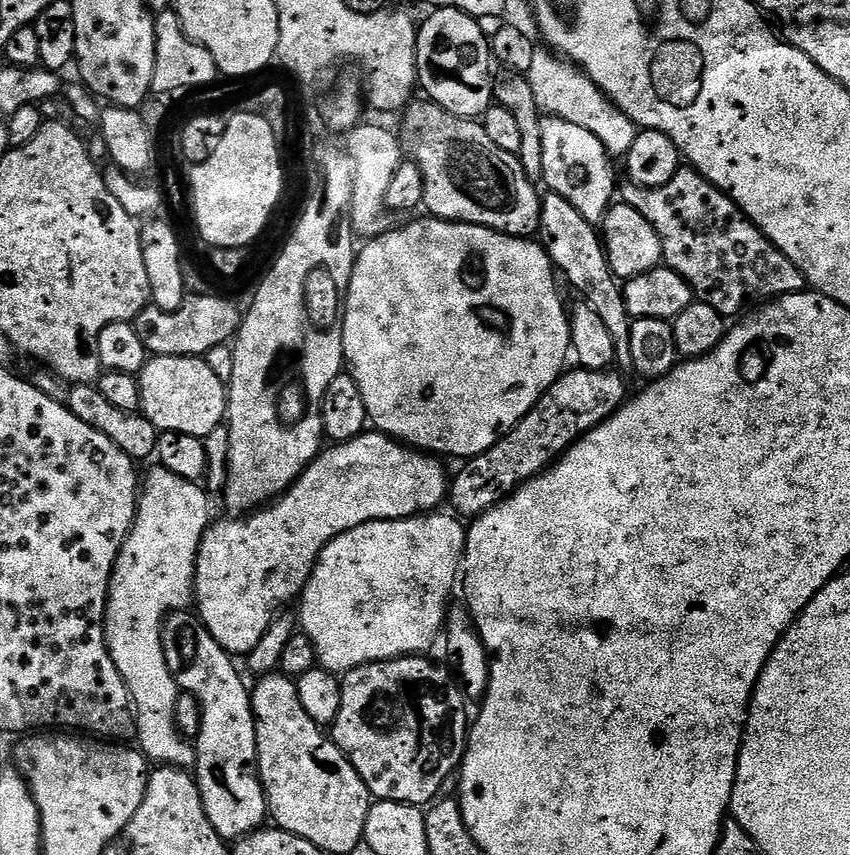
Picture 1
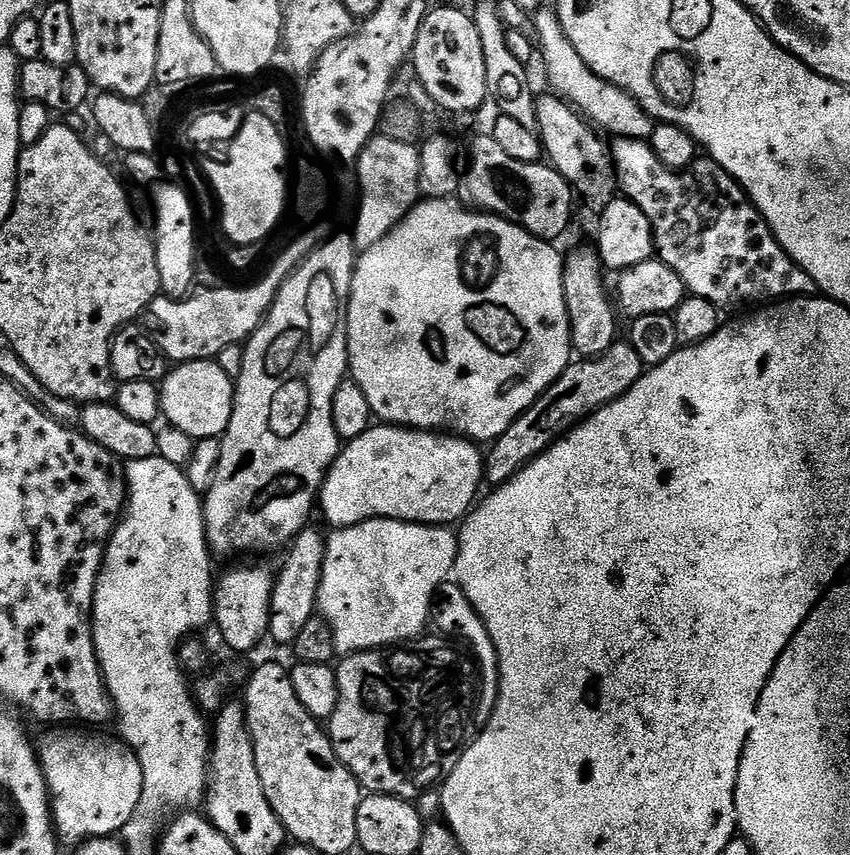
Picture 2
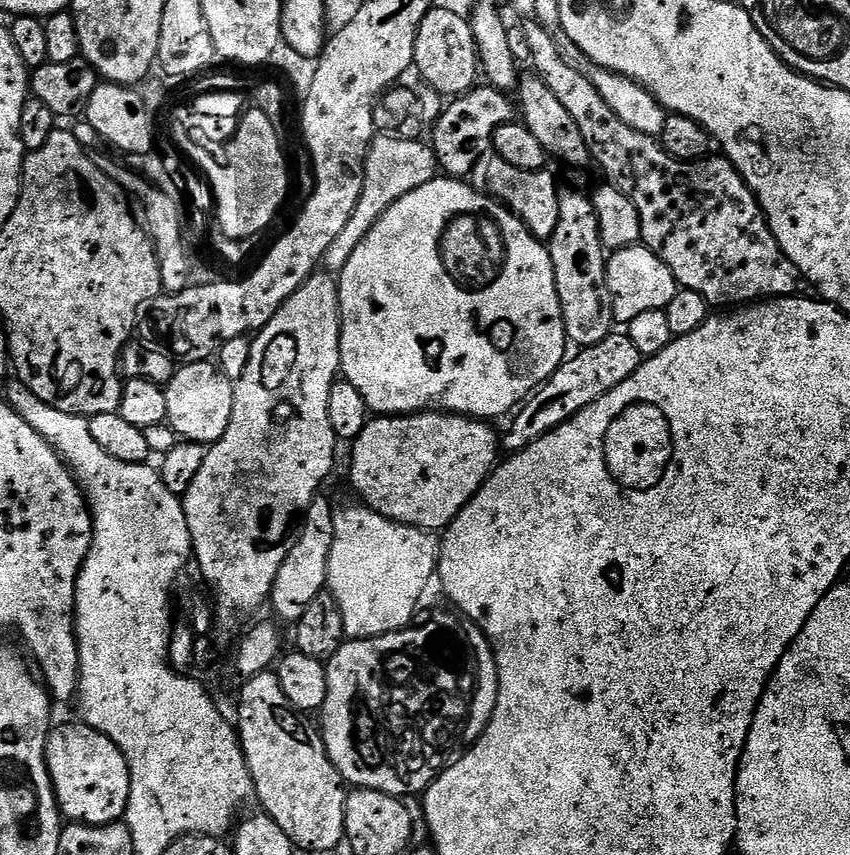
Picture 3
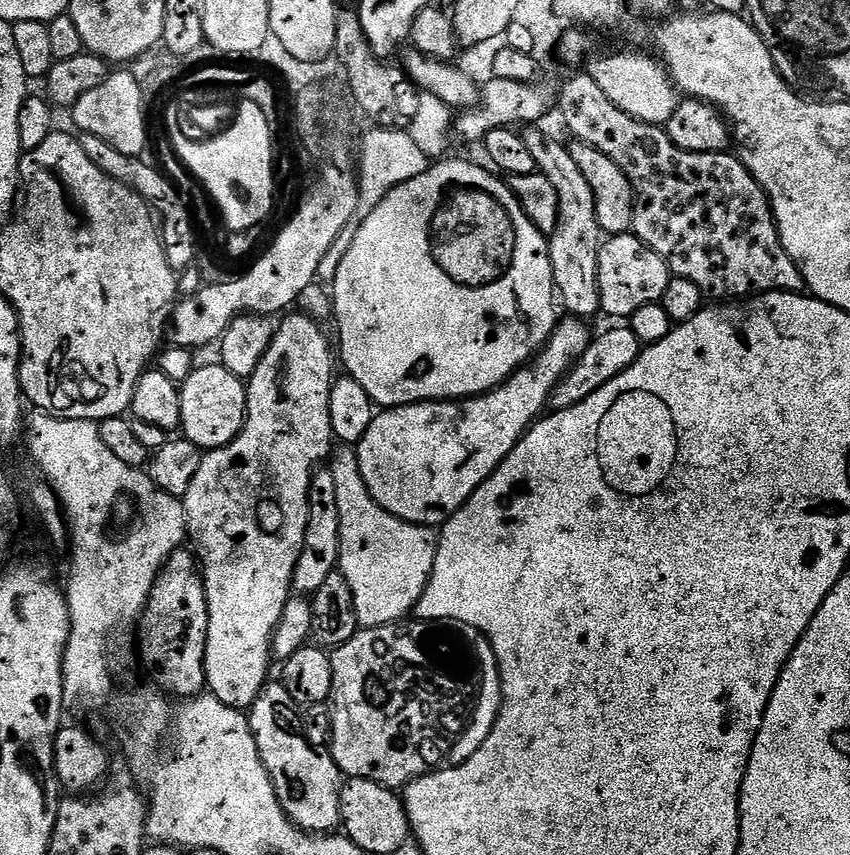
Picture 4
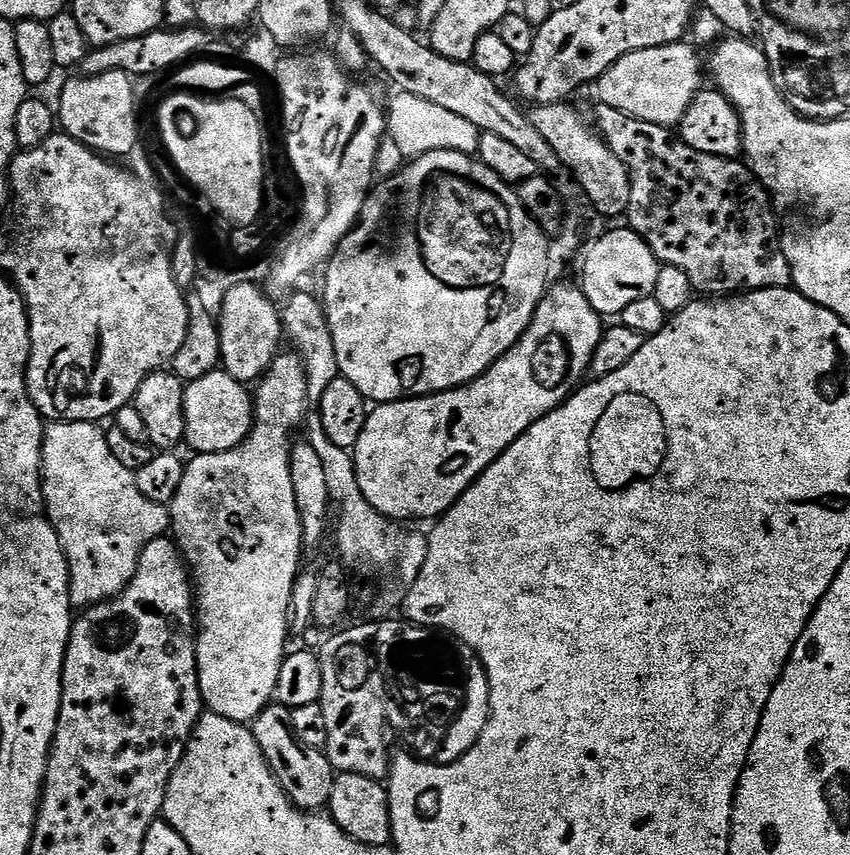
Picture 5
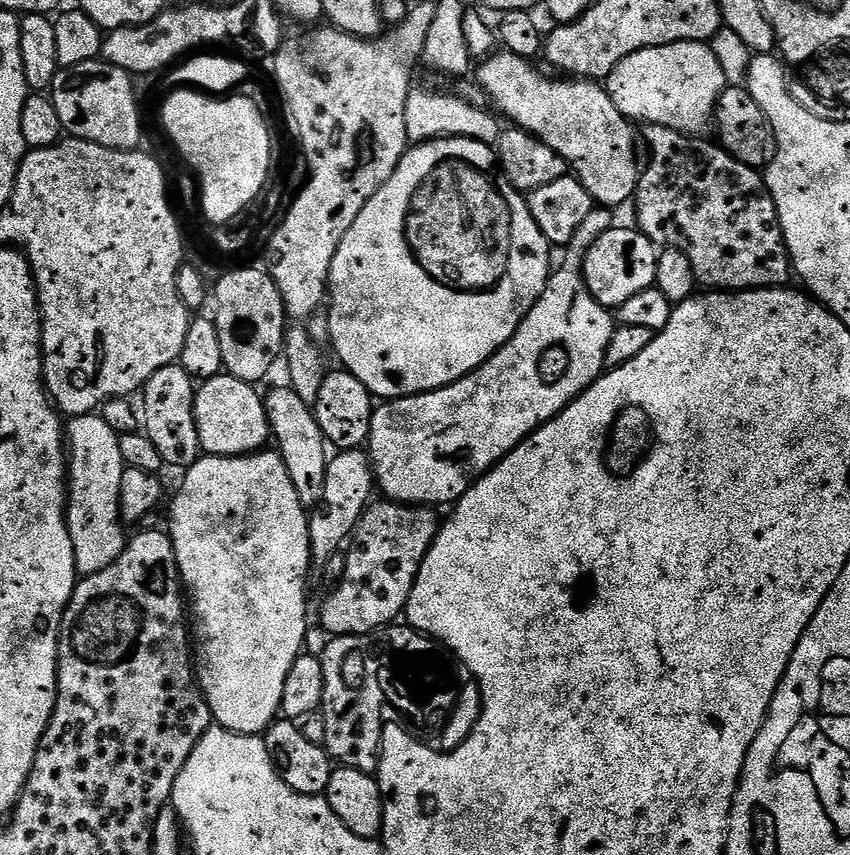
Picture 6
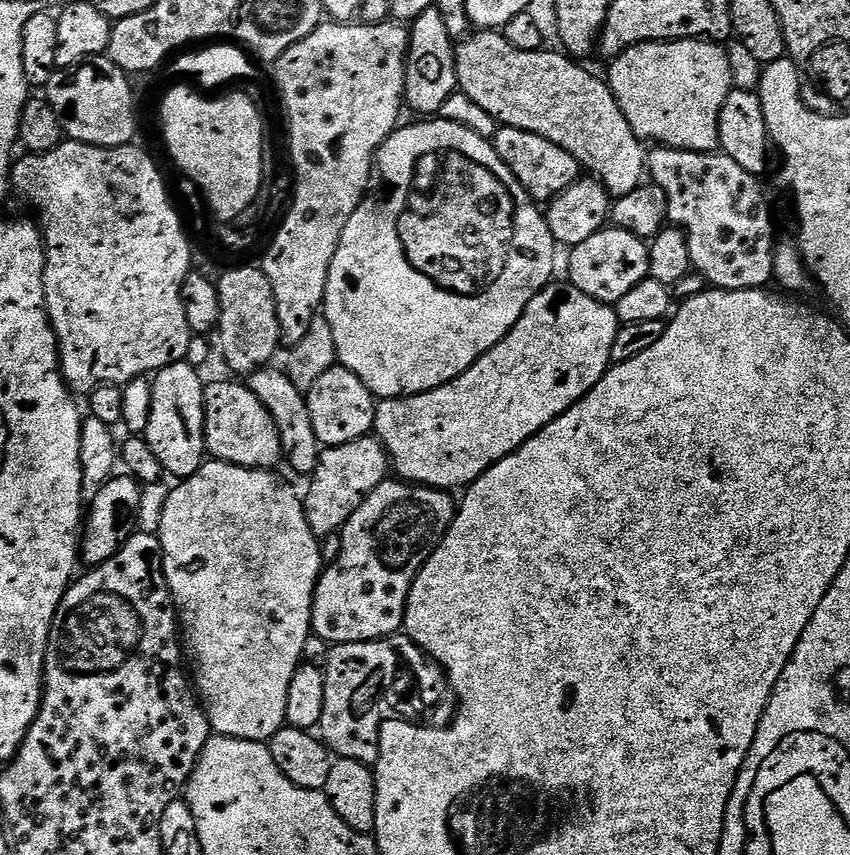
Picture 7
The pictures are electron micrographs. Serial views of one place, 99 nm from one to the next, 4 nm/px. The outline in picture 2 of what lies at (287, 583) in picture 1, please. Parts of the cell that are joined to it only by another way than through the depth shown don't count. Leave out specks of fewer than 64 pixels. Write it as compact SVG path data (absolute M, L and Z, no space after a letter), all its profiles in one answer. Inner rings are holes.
M383 422L377 423L375 426L368 427L358 438L347 441L347 443L341 447L340 452L336 456L336 461L328 467L328 472L324 476L324 483L320 485L318 493L318 512L320 510L321 514L324 515L325 522L329 524L328 528L332 530L352 527L355 524L364 523L373 517L404 520L406 523L412 524L455 525L457 522L463 521L473 505L477 503L478 495L476 496L476 491L480 488L480 480L482 484L482 481L485 479L484 462L486 456L483 451L479 452L476 448L479 447L477 447L473 441L466 440L462 436L441 434L439 432L425 432L415 428L402 428L395 424L386 424ZM236 568L214 584L214 624L220 627L220 636L236 652L248 652L260 639L265 639L268 630L268 607L272 601L274 583L273 569L268 568Z

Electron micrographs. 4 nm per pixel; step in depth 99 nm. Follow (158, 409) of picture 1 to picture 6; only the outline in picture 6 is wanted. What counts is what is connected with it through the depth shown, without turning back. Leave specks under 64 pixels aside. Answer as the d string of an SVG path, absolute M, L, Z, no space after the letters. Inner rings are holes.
M219 374L211 380L205 380L196 389L196 425L201 449L210 456L246 456L261 451L269 443L270 429L268 415L264 409L261 393L256 393L253 385L229 374Z

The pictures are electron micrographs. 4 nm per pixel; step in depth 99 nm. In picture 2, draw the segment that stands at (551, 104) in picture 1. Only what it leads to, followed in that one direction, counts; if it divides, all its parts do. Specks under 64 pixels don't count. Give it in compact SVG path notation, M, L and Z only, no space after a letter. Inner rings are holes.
M548 6L537 9L534 12L534 28L535 24L538 56L539 59L540 56L544 59L544 72L548 75L549 86L552 87L549 89L571 105L585 121L595 125L601 133L613 132L611 135L616 138L647 141L654 127L653 117L628 92L614 86L609 80L603 80L590 70L590 66L586 66L586 62L582 62L578 50L574 50L570 38L566 38L566 34L560 29L560 19L556 17L555 11Z

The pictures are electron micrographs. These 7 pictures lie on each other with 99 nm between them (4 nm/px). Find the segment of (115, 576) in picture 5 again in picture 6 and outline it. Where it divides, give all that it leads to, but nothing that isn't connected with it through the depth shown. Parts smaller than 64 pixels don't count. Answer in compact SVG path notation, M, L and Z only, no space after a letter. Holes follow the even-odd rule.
M89 414L86 416L74 416L66 424L66 467L68 469L68 529L70 530L70 542L74 542L74 558L76 559L76 570L81 577L98 574L98 570L106 570L122 554L126 543L125 525L120 519L120 491L122 490L122 474L124 473L124 459L120 453L120 436L106 426L106 422L99 415Z

